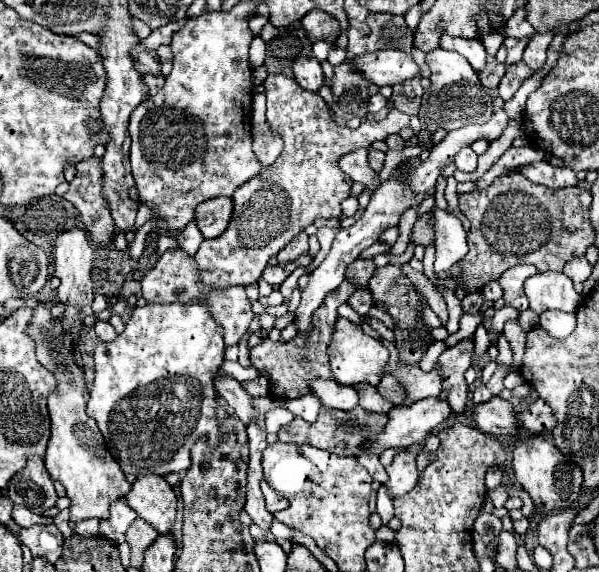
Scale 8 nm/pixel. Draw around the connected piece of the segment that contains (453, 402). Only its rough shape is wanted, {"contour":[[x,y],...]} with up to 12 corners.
{"contour":[[472,336],[440,354],[436,370],[454,412],[468,408]]}

